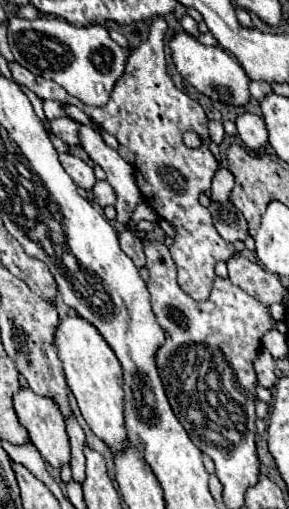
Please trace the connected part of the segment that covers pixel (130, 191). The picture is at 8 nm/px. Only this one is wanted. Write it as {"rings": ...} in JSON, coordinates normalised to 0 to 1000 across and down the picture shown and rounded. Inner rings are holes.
{"rings":[[[273,246],[266,265],[287,297],[315,308],[322,320],[336,320],[370,340],[370,356],[405,379],[405,403],[398,403],[405,434],[439,438],[474,399],[495,395],[488,375],[474,371],[474,360],[467,360],[460,324],[426,316],[398,293],[370,289],[329,253],[301,246]]]}

